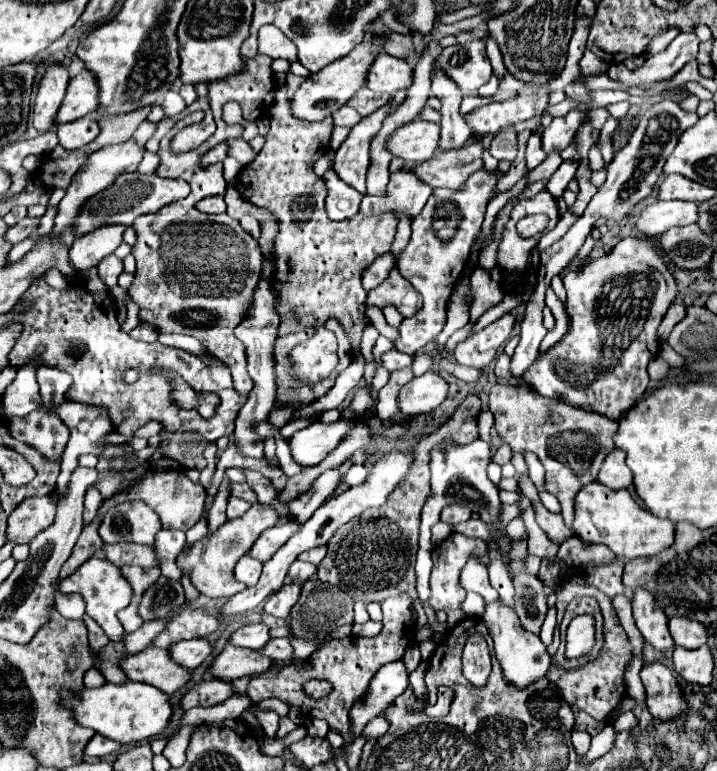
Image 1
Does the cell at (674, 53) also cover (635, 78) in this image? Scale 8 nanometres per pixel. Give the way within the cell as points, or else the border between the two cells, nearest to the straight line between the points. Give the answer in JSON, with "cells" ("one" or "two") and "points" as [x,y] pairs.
{"cells":"one","points":[[655,69]]}

